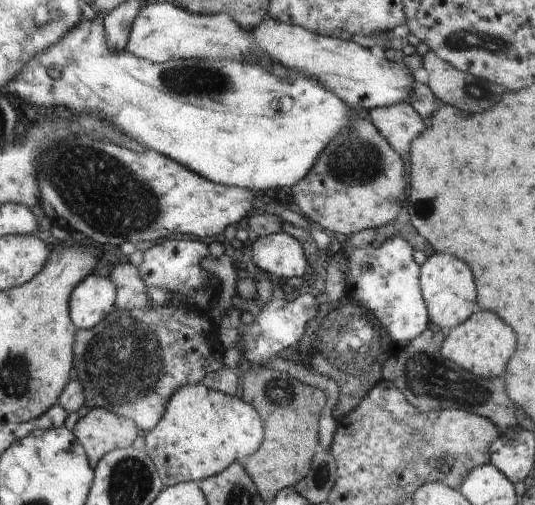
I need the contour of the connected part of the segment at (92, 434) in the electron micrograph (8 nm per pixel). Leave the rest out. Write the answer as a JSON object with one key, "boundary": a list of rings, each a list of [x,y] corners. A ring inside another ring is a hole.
{"boundary":[[[106,407],[93,408],[87,416],[80,418],[73,432],[89,452],[95,469],[105,455],[120,448],[132,447],[134,441],[143,435],[134,419],[122,417]]]}

